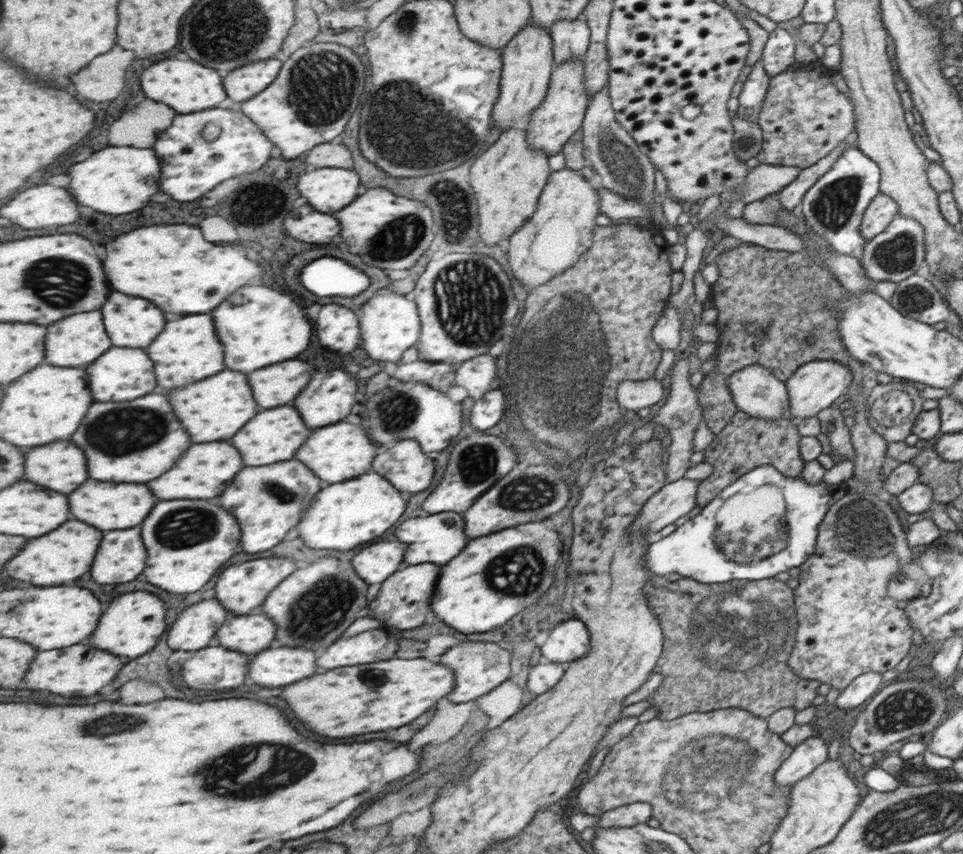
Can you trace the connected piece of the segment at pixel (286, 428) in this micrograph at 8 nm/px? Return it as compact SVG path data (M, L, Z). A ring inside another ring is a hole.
M279 406L259 412L257 418L253 418L253 422L249 422L249 426L245 426L245 430L233 438L233 444L241 450L247 466L267 466L295 458L297 450L309 440L309 436L311 428L307 428L299 410L293 406Z

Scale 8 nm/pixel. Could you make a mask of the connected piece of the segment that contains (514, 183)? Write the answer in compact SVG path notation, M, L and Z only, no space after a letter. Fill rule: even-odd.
M513 128L509 132L501 133L497 142L490 146L480 156L471 167L470 181L475 192L480 214L481 214L481 238L495 246L503 238L511 238L522 226L536 213L540 204L541 196L548 184L549 177L552 176L552 166L550 156L545 151L537 150L528 143L527 130Z

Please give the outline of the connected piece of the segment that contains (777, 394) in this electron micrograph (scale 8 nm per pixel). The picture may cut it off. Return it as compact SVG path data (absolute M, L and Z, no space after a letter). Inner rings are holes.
M765 367L742 368L728 377L728 385L739 411L770 421L789 418L788 390Z

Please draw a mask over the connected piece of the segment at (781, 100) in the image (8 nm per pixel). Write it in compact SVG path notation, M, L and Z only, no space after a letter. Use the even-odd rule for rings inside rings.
M803 66L792 67L769 78L756 124L762 132L761 148L755 156L760 163L804 169L811 164L815 165L820 158L836 149L839 142L845 140L845 136L853 130L853 108L850 100L847 100L841 92L837 92L837 88L829 82L829 78L825 76L825 68L817 66L805 70Z

